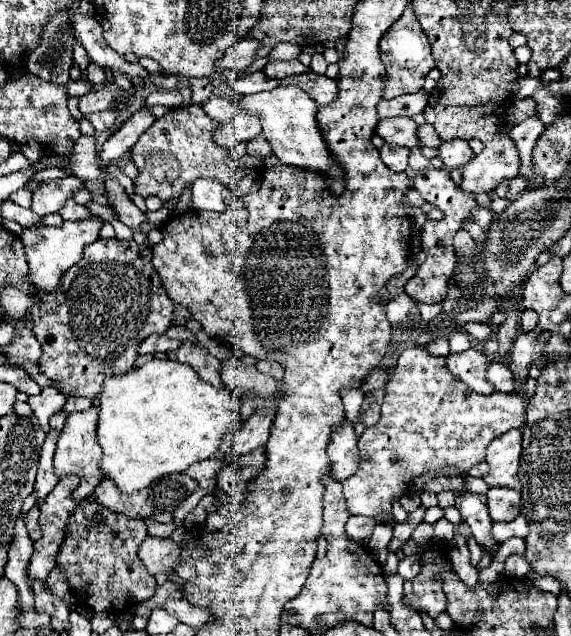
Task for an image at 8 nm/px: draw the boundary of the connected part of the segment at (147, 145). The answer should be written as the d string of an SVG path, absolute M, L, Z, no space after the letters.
M190 104L166 112L134 144L132 160L138 168L134 190L142 198L158 196L162 202L170 202L180 198L186 190L190 190L196 178L212 178L222 182L234 194L238 194L238 182L244 178L244 174L240 172L244 170L234 166L234 158L230 156L228 148L222 148L214 142L214 132L218 128L220 124L206 116L202 106Z

